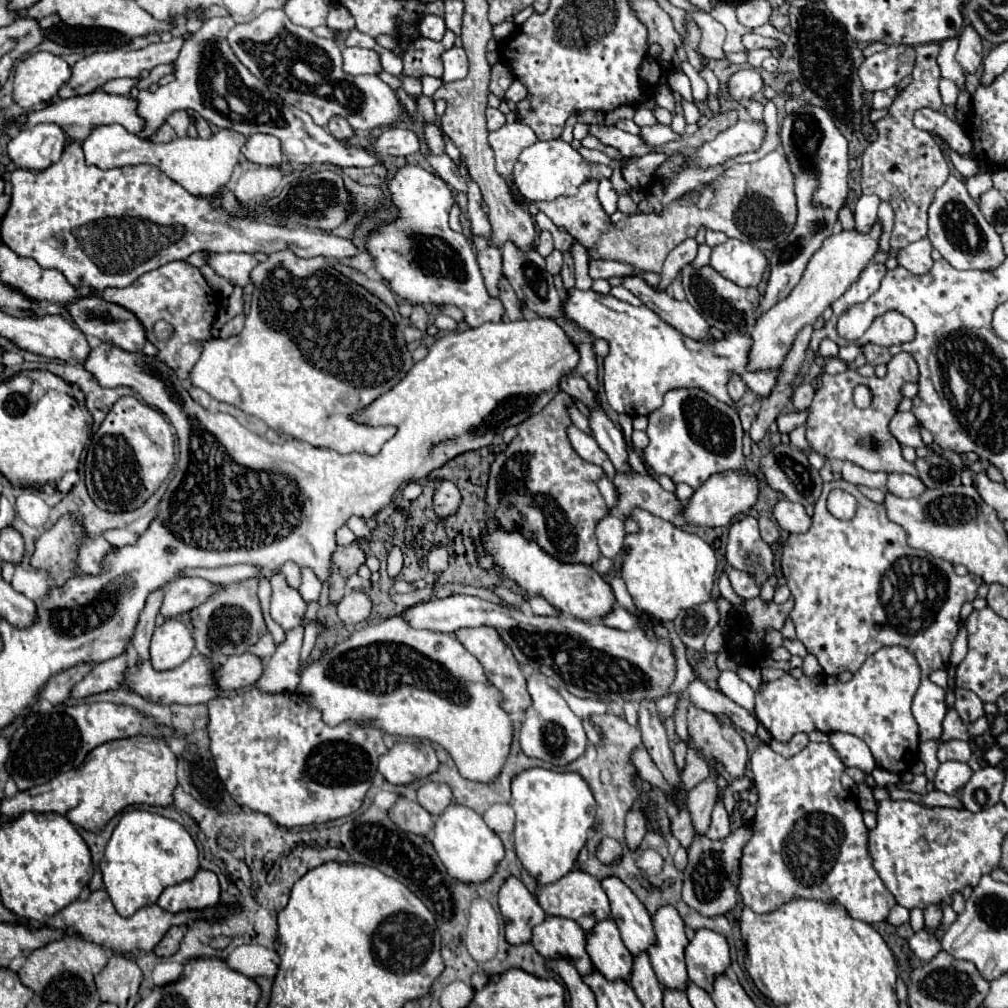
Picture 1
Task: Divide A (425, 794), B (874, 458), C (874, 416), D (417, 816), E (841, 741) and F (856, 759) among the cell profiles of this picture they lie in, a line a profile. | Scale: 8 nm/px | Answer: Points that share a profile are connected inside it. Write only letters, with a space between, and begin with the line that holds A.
A
B C
D
E F

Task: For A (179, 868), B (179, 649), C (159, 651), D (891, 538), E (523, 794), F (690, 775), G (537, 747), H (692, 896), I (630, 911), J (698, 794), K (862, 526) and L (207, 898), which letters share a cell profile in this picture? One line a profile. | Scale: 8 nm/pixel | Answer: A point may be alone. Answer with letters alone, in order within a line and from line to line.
A
B C
D K
E
F
G
H
I
J
L

